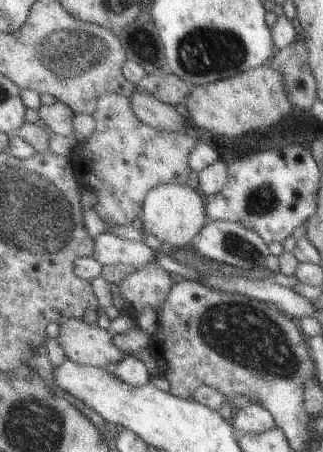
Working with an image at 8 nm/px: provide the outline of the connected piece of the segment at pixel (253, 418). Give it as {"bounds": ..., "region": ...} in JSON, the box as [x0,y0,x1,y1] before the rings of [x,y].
{"bounds":[230,402,276,434],"region":[[[255,402],[247,403],[234,411],[230,423],[241,434],[261,434],[276,426],[272,414],[263,405]]]}

